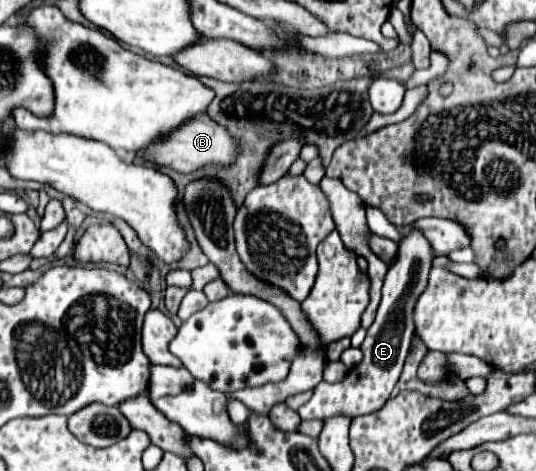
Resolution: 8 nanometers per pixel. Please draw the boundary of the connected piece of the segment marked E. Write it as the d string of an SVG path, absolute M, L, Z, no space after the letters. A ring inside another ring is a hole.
M415 230L409 236L403 236L403 242L399 246L399 258L387 272L383 288L381 288L381 304L377 308L377 318L369 326L367 336L361 344L363 362L357 368L357 378L349 378L349 374L347 374L347 378L337 384L319 382L319 386L315 386L315 390L313 390L311 400L297 410L303 420L309 420L309 418L325 420L325 418L337 416L337 414L355 418L355 416L371 414L371 412L377 412L383 408L383 404L389 400L389 396L401 376L403 362L409 352L409 344L411 344L413 330L415 330L413 328L413 310L415 310L417 298L421 296L421 292L427 286L427 274L431 270L431 260L433 260L431 246L421 232Z

